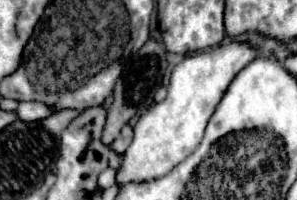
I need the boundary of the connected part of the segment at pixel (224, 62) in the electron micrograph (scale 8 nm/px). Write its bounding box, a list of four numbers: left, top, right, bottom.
[126,41,258,183]

